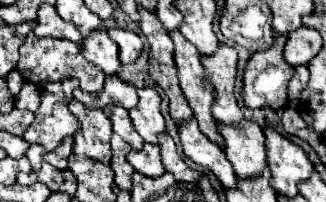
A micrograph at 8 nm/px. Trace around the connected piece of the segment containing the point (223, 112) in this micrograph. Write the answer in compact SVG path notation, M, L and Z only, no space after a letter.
M219 44L215 56L201 56L205 74L215 86L213 116L223 124L241 124L245 114L235 98L235 76L237 76L237 50Z

